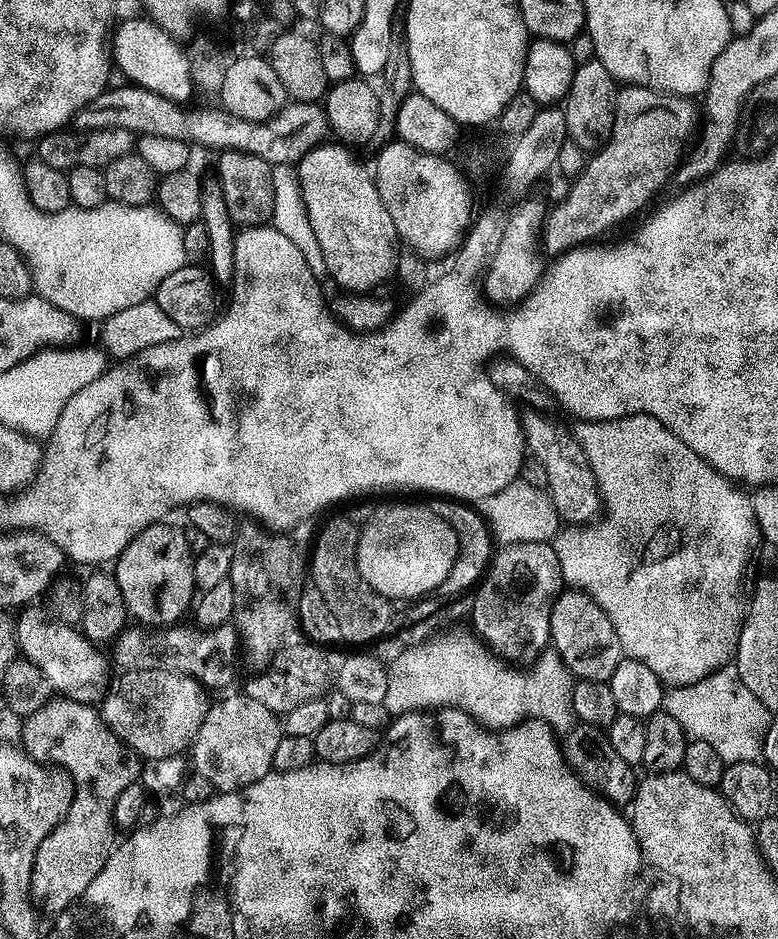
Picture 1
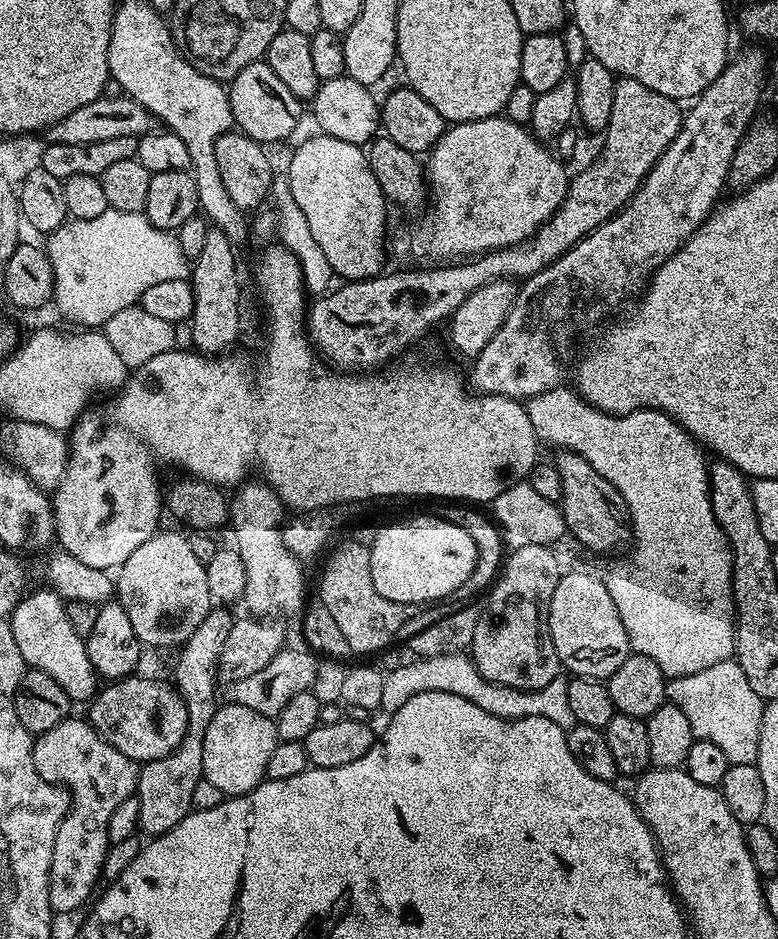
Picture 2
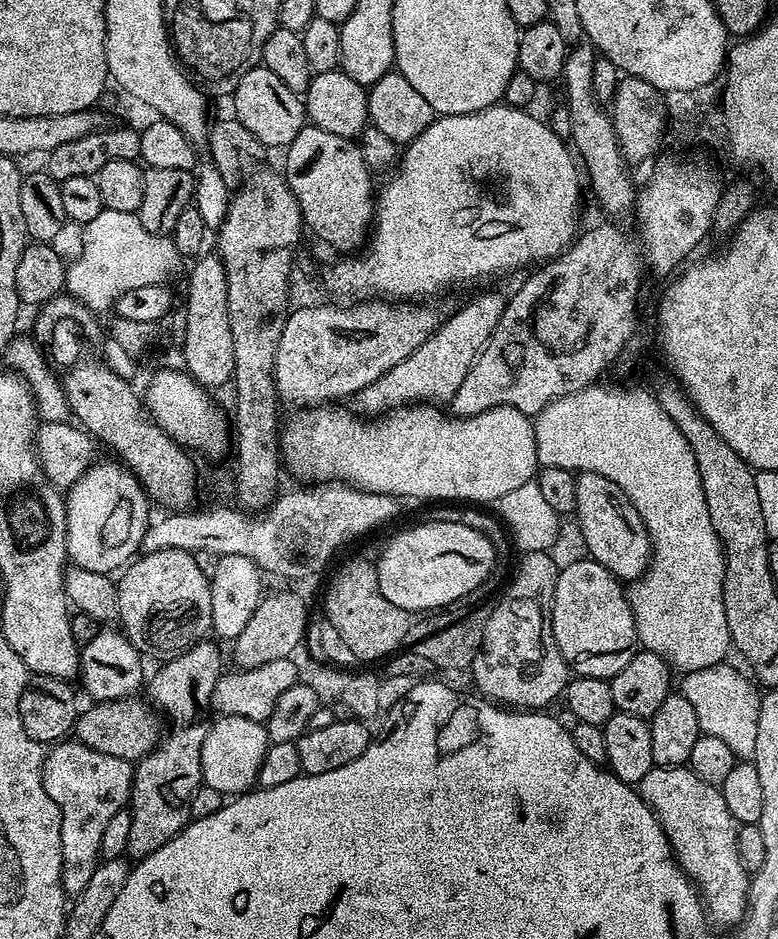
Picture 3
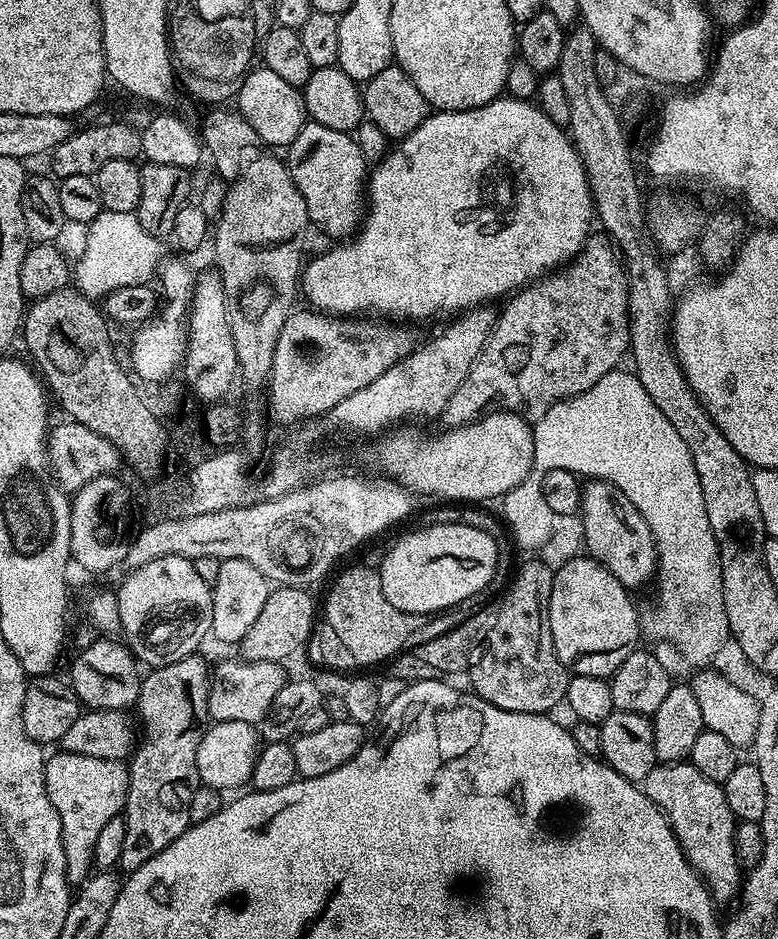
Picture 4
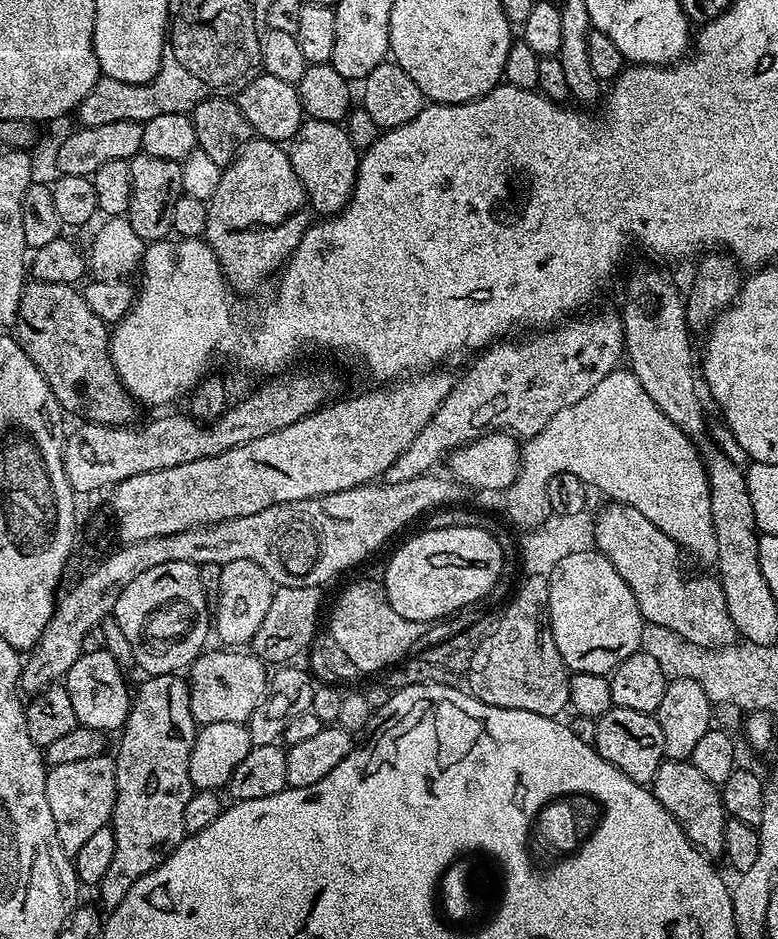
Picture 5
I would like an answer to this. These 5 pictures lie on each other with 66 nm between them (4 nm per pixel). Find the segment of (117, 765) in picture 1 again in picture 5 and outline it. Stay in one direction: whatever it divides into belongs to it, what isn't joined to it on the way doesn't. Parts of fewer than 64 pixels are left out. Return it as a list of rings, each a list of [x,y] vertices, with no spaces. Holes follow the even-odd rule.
[[[103,754],[48,768],[46,802],[50,802],[58,842],[67,856],[74,858],[97,830],[109,827],[115,801],[116,761],[111,755]]]

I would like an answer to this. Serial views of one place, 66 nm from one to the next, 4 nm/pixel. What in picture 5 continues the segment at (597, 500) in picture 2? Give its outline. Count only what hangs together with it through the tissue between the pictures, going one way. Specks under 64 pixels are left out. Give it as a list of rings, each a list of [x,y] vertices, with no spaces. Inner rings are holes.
[[[615,502],[605,505],[596,516],[596,524],[594,523],[595,551],[601,552],[610,562],[610,566],[614,566],[618,574],[622,574],[622,582],[630,586],[630,594],[634,594],[634,602],[638,602],[638,610],[645,621],[666,627],[678,634],[681,640],[692,643],[695,647],[720,649],[735,645],[738,633],[730,618],[730,610],[726,606],[719,579],[715,575],[687,576],[680,569],[681,548],[673,540],[666,538],[666,534],[662,534],[662,530],[658,530],[658,526],[654,526],[654,522],[634,506]]]

